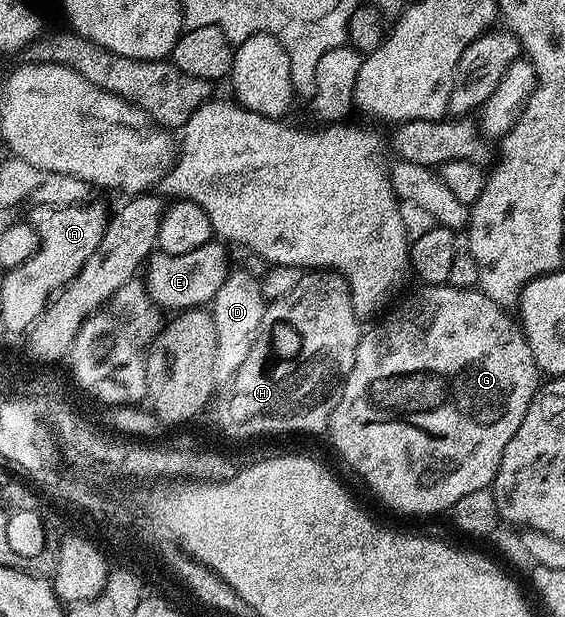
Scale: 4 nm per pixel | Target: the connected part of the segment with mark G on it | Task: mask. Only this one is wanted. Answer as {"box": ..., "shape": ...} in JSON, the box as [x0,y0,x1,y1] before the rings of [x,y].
{"box":[327,285,539,515],"shape":[[[421,285],[418,288],[414,295],[407,296],[401,304],[398,302],[384,318],[370,326],[374,326],[370,331],[368,328],[362,334],[355,349],[355,365],[345,378],[339,405],[335,405],[329,418],[327,436],[333,442],[334,449],[345,458],[346,465],[391,510],[402,511],[405,515],[437,515],[440,511],[448,512],[453,508],[459,497],[486,490],[492,484],[499,469],[499,461],[503,461],[503,449],[507,449],[507,441],[515,437],[519,425],[523,425],[523,417],[527,417],[531,401],[537,396],[539,372],[531,357],[531,345],[527,345],[525,332],[515,322],[514,316],[512,319],[509,316],[512,314],[506,308],[491,301],[491,297],[487,297],[480,289],[459,289],[448,285]]]}

